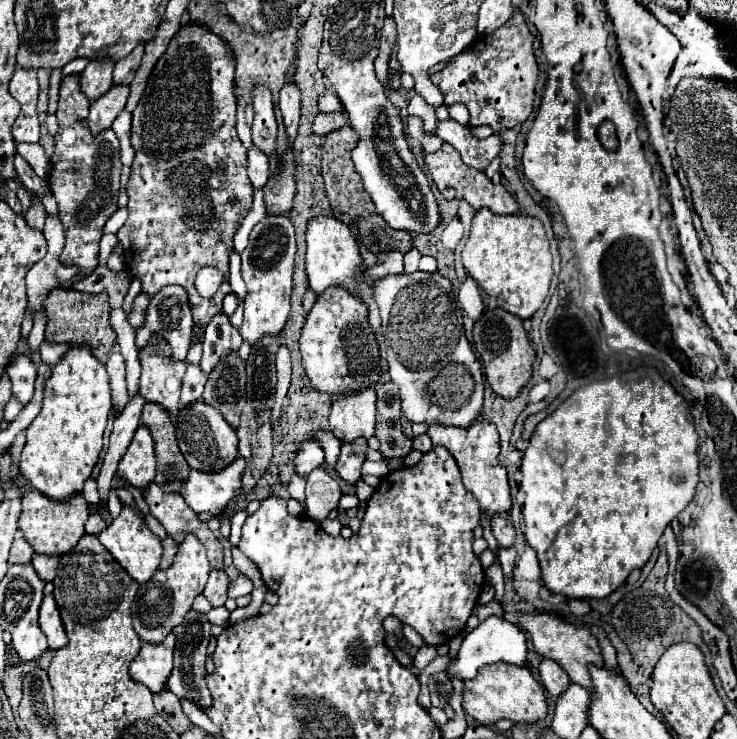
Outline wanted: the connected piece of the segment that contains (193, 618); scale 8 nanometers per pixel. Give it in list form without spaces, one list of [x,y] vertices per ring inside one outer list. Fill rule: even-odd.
[[[190,610],[186,614],[186,620],[174,628],[176,634],[176,652],[174,652],[174,672],[168,680],[168,690],[172,690],[180,700],[188,700],[196,704],[200,710],[210,708],[212,696],[206,686],[206,646],[210,640],[210,622],[206,614],[198,614]]]

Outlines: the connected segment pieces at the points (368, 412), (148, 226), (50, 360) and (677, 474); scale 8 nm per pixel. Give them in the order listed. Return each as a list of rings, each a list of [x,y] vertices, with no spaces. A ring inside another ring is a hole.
[[[368,388],[366,392],[356,392],[350,396],[338,396],[332,402],[332,412],[330,412],[330,430],[334,436],[342,442],[354,442],[358,438],[370,438],[374,436],[374,426],[376,426],[376,392],[374,388]]]
[[[190,24],[174,36],[168,50],[154,66],[144,96],[132,114],[130,142],[136,150],[130,182],[126,186],[130,216],[118,230],[126,268],[132,278],[142,282],[142,292],[148,294],[148,298],[170,284],[182,286],[188,294],[194,326],[206,328],[222,310],[222,300],[232,288],[226,280],[216,296],[206,300],[196,292],[194,278],[204,266],[214,266],[228,278],[232,238],[250,212],[254,198],[254,188],[246,172],[246,148],[236,134],[234,56],[230,56],[230,48],[226,48],[216,34],[198,24]]]
[[[42,342],[40,346],[40,354],[42,354],[42,362],[46,364],[56,364],[62,360],[62,356],[70,350],[70,344],[46,344]]]
[[[652,367],[582,386],[544,418],[530,438],[520,468],[524,474],[520,488],[526,494],[524,534],[538,554],[544,586],[568,598],[604,598],[624,584],[634,568],[642,568],[664,528],[694,498],[696,448],[698,434],[688,404]],[[550,450],[564,452],[564,462],[556,464]]]

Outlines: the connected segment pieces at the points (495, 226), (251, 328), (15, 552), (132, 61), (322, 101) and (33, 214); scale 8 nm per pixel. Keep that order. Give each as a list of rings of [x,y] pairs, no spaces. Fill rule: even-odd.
[[[488,208],[478,210],[462,250],[462,262],[466,272],[488,296],[496,298],[502,310],[520,316],[522,320],[532,318],[542,306],[552,280],[552,254],[544,226],[538,218],[522,212],[498,216]]]
[[[266,216],[254,226],[248,246],[242,252],[242,276],[248,286],[248,296],[244,302],[244,322],[240,326],[240,334],[246,342],[256,344],[264,336],[278,336],[284,332],[290,312],[294,254],[294,226],[286,216]]]
[[[18,530],[16,536],[14,536],[14,542],[12,542],[12,548],[10,548],[10,564],[30,564],[32,560],[32,554],[34,550],[30,548],[30,544],[24,540],[22,532]]]
[[[134,48],[134,52],[130,52],[130,56],[126,56],[126,60],[118,60],[118,64],[114,64],[114,86],[118,84],[130,84],[138,66],[140,66],[140,60],[142,60],[142,54],[144,54],[144,48]]]
[[[324,90],[324,92],[318,96],[318,108],[320,108],[322,112],[342,110],[338,96],[334,96],[334,92],[330,92],[330,90]]]
[[[36,198],[36,202],[30,206],[30,210],[28,210],[28,214],[26,214],[26,224],[28,224],[30,228],[36,228],[36,230],[42,232],[42,228],[44,228],[44,216],[46,216],[44,206],[42,206],[40,198]]]

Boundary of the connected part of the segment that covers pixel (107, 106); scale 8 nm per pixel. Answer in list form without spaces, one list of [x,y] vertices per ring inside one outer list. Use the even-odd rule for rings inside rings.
[[[110,88],[102,100],[96,100],[90,104],[90,116],[88,126],[90,132],[96,136],[112,126],[116,116],[124,110],[124,104],[128,100],[128,88]]]

